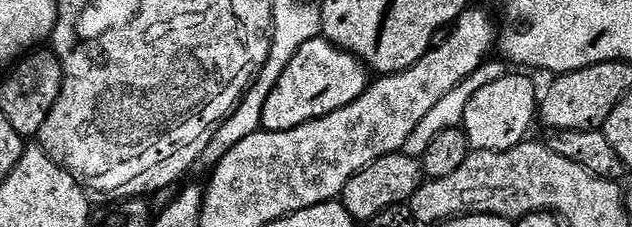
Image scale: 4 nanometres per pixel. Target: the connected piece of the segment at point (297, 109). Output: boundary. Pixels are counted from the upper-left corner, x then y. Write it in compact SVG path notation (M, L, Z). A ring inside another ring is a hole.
M322 38L305 42L305 46L297 50L293 62L285 66L281 82L273 86L273 94L269 94L269 102L265 102L262 131L293 130L305 122L333 114L333 110L349 106L349 102L361 98L363 91L369 87L367 76L367 65L351 53L342 52L336 44Z

